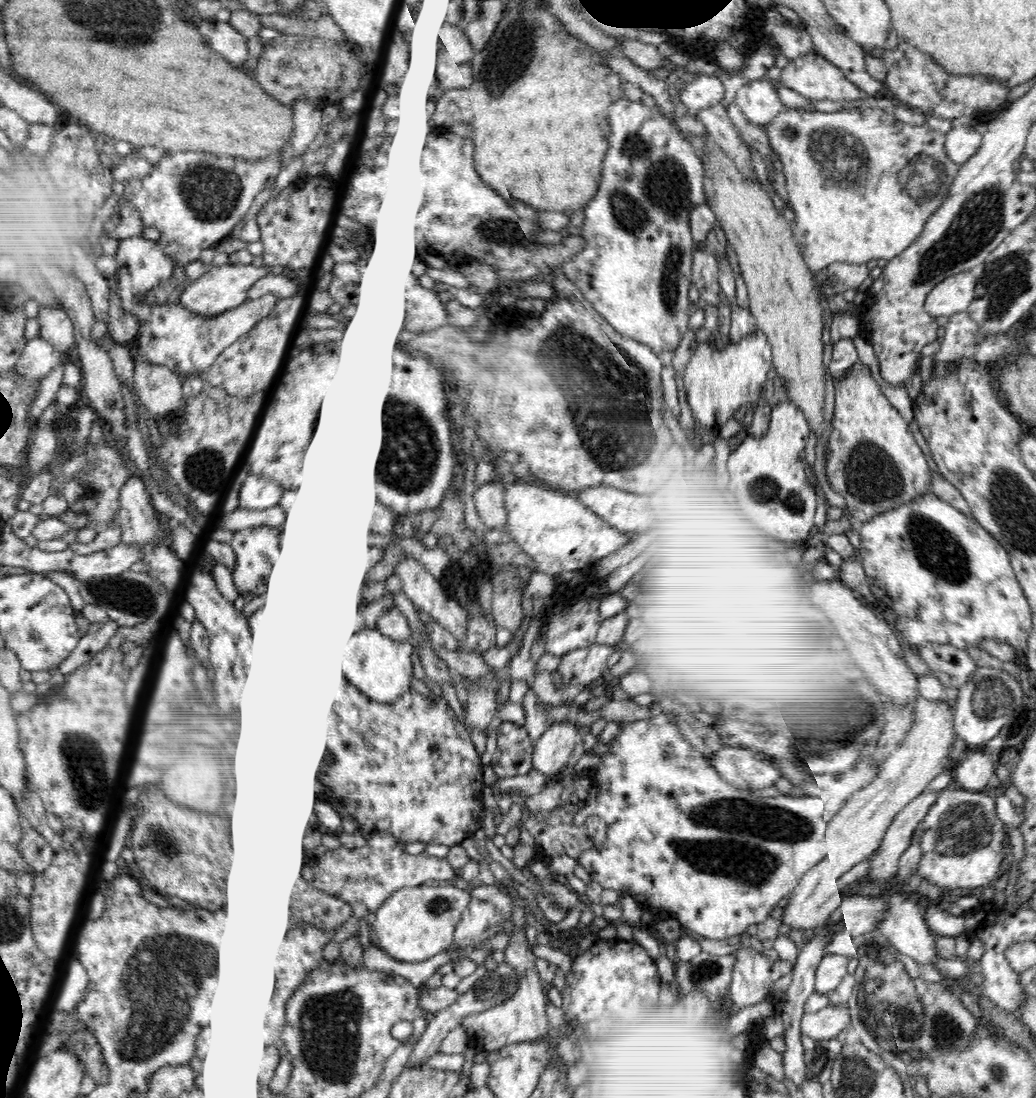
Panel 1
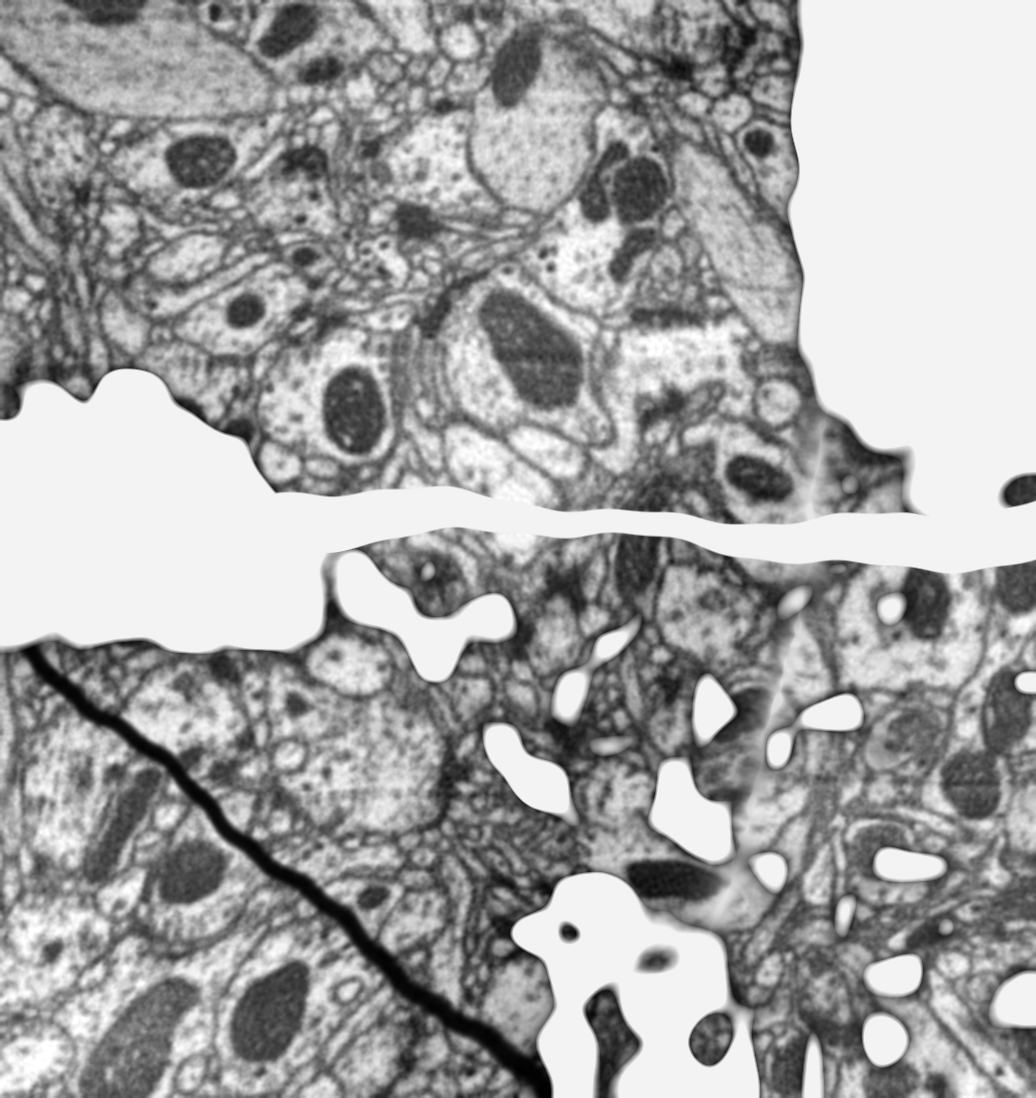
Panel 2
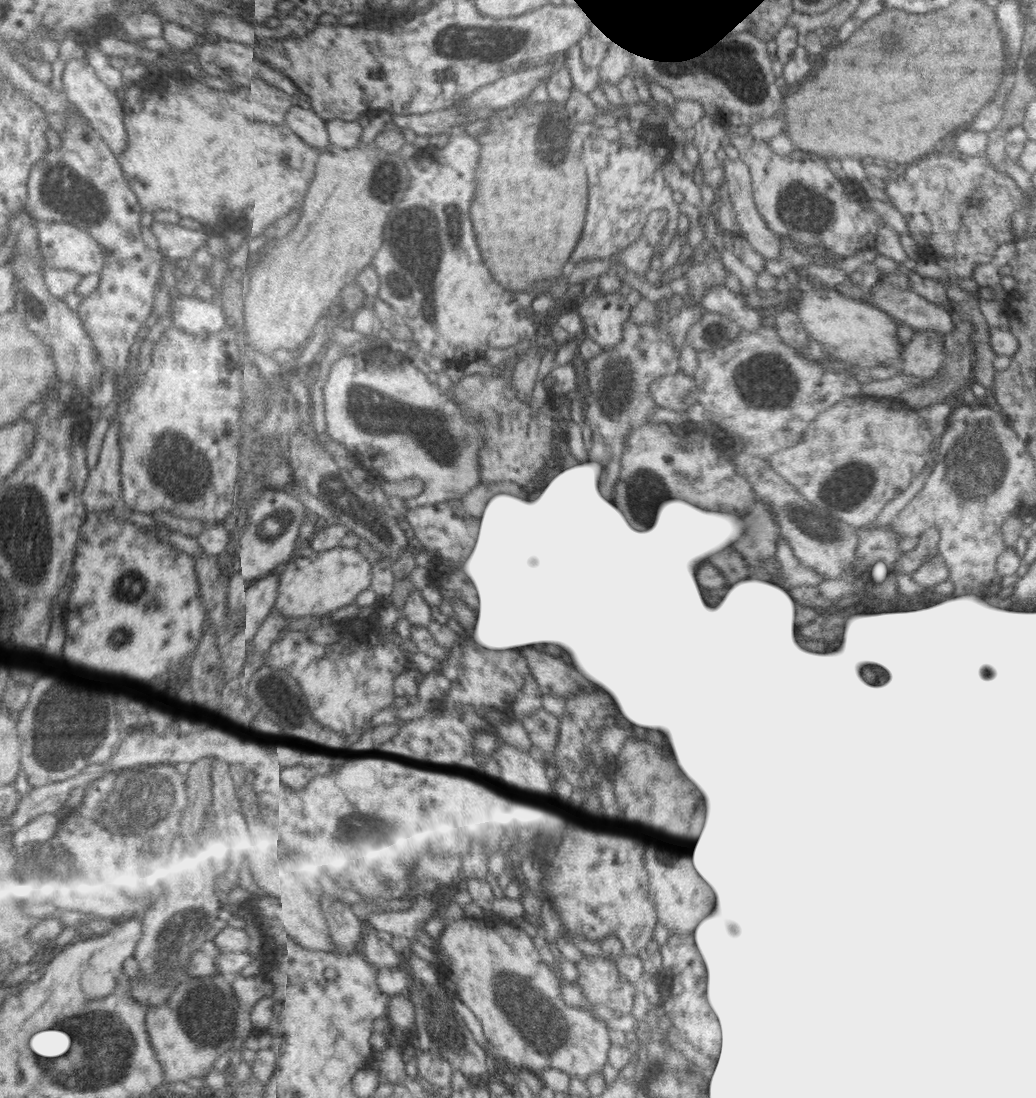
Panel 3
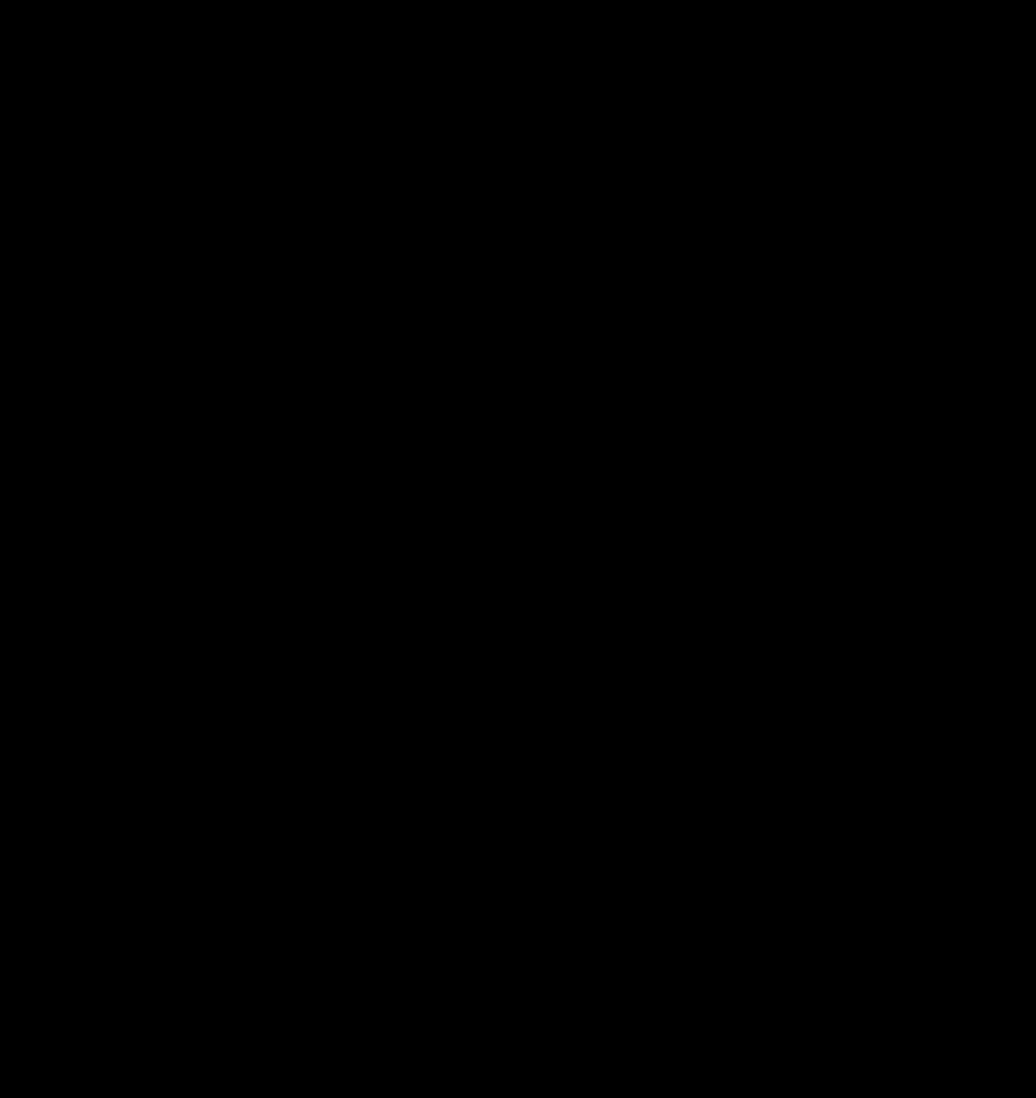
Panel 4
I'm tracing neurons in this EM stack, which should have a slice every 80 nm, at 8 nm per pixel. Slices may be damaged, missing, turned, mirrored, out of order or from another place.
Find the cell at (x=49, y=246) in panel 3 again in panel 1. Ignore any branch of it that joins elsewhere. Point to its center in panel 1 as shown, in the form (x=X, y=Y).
(x=953, y=295)

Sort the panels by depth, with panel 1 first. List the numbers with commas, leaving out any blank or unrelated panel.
1, 2, 3

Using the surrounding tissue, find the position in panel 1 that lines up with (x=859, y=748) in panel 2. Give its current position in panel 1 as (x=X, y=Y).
(x=950, y=711)

